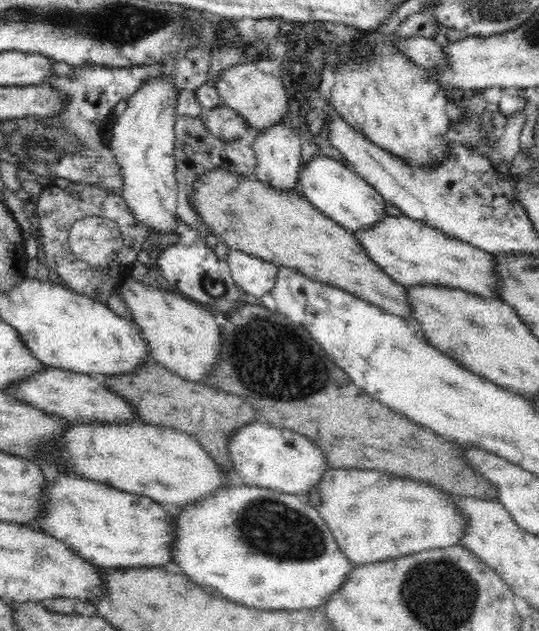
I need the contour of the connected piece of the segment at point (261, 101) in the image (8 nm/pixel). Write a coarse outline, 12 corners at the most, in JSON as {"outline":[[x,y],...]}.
{"outline":[[256,62],[222,70],[222,105],[262,132],[290,114],[281,77]]}

